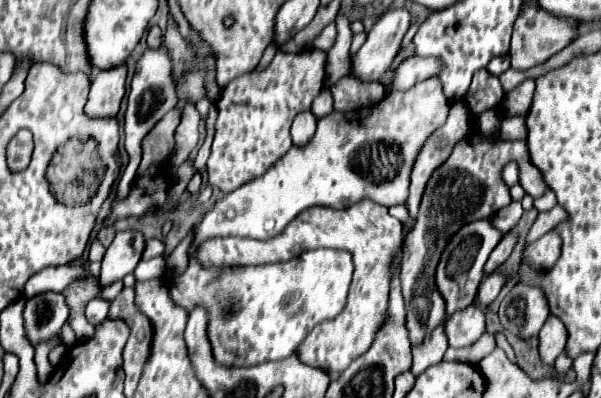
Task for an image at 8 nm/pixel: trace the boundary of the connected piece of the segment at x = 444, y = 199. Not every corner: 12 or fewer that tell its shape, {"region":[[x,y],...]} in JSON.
{"region":[[471,135],[423,193],[401,263],[413,345],[443,323],[435,267],[465,223],[507,207],[501,169],[549,187],[526,140]]}

